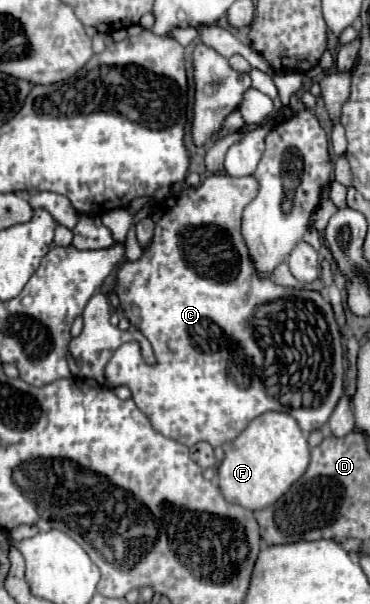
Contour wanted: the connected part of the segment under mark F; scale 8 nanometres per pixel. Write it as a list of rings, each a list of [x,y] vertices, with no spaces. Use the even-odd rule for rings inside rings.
[[[267,411],[263,415],[259,415],[257,419],[253,419],[249,423],[249,427],[231,443],[225,445],[225,459],[219,465],[219,487],[223,491],[223,497],[229,503],[241,505],[245,509],[257,511],[263,507],[269,507],[271,503],[275,503],[281,495],[285,495],[289,491],[289,487],[295,483],[295,479],[299,479],[299,475],[303,475],[303,471],[307,469],[309,463],[309,443],[305,433],[299,429],[297,421],[283,411]]]

